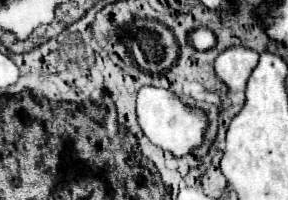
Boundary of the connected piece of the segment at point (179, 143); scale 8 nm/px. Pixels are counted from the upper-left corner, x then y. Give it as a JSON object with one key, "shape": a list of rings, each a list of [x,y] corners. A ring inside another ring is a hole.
{"shape":[[[142,87],[138,91],[136,113],[138,113],[138,123],[144,131],[144,135],[154,145],[174,153],[176,157],[182,157],[182,155],[190,153],[194,147],[198,147],[202,143],[204,129],[208,127],[206,115],[202,111],[184,105],[172,91],[158,89],[158,87]]]}

